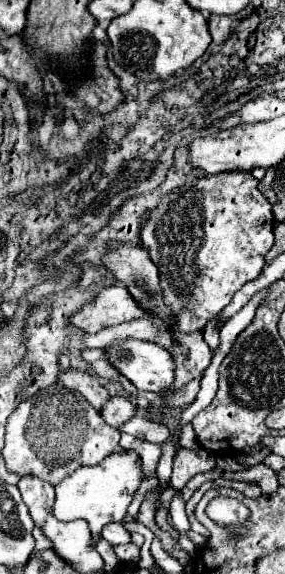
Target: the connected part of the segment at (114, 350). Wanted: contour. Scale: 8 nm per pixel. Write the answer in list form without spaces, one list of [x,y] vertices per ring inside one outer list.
[[[115,341],[107,347],[107,357],[139,391],[161,393],[173,385],[175,361],[167,349],[155,343]]]

